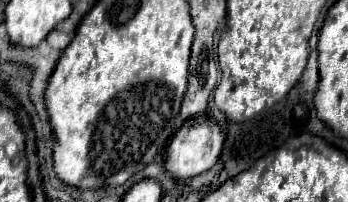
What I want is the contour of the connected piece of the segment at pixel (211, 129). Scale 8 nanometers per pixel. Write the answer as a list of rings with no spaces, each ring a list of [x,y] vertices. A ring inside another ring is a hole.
[[[208,118],[186,130],[186,124],[172,138],[166,152],[166,170],[174,178],[194,178],[210,170],[222,152],[224,132],[216,120]]]

